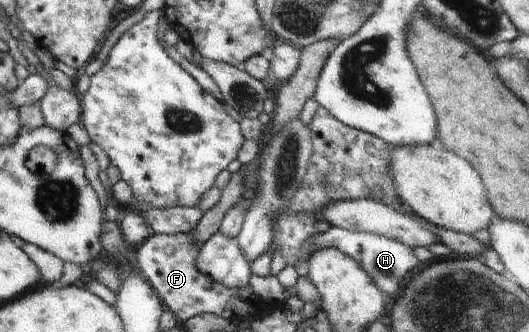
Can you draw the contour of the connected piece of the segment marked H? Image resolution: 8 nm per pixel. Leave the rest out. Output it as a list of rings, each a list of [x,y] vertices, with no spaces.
[[[336,226],[330,227],[326,232],[316,233],[308,241],[308,247],[314,247],[315,250],[334,248],[350,255],[366,271],[366,275],[370,275],[370,281],[374,281],[374,285],[388,297],[392,297],[400,289],[400,282],[408,275],[408,271],[412,271],[419,264],[419,260],[412,253],[413,249],[402,245],[396,239],[386,239],[374,233],[350,231]]]

